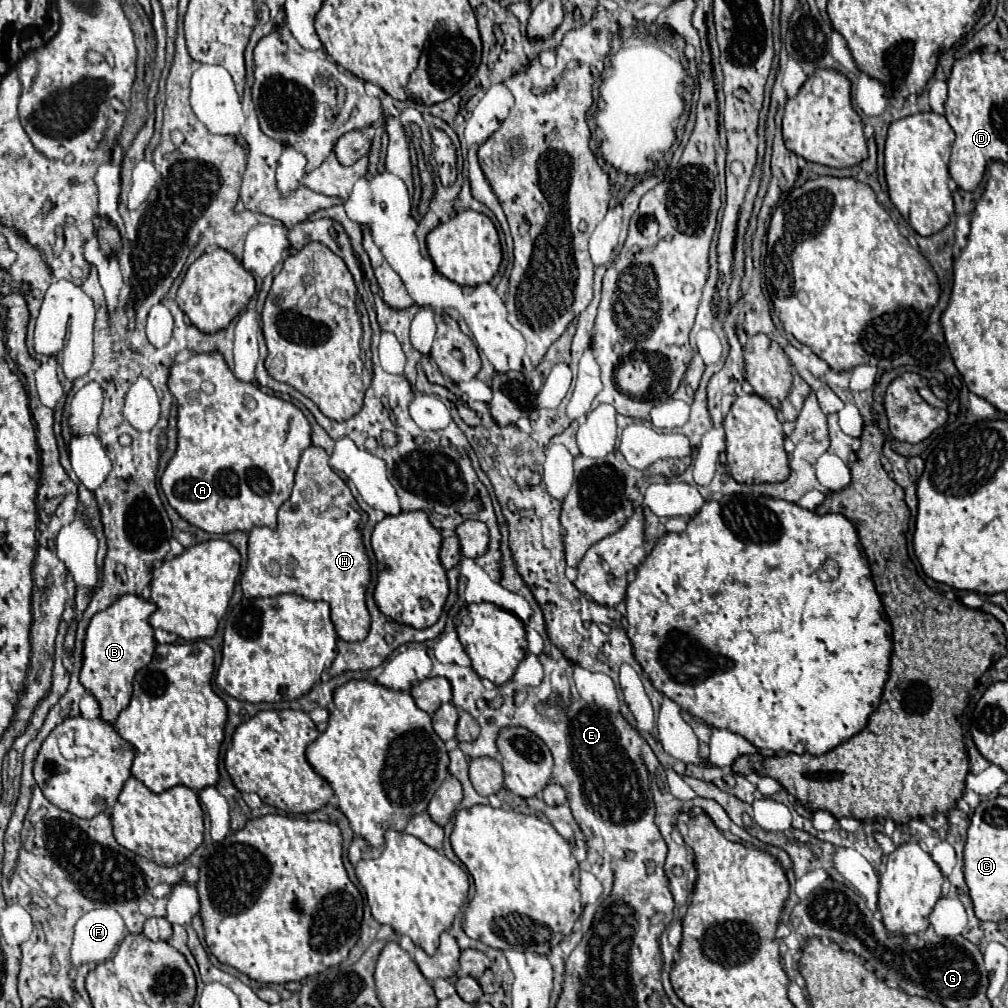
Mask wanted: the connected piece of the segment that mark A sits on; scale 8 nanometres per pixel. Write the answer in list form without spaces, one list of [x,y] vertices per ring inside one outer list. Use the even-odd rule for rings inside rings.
[[[195,354],[185,364],[173,364],[171,376],[169,376],[169,390],[173,392],[173,396],[177,398],[177,404],[179,404],[179,424],[177,424],[177,428],[179,428],[177,442],[179,444],[177,444],[175,456],[171,458],[169,466],[165,468],[165,472],[161,476],[161,488],[163,488],[165,496],[167,496],[167,502],[179,512],[181,518],[185,518],[193,526],[197,526],[197,528],[201,528],[205,532],[213,532],[213,534],[225,534],[225,532],[235,532],[235,530],[249,532],[253,526],[277,528],[277,510],[291,496],[293,476],[295,476],[301,452],[311,446],[311,426],[309,426],[305,414],[297,406],[293,406],[291,402],[285,402],[285,400],[281,400],[277,396],[269,396],[269,394],[261,392],[257,386],[253,386],[253,384],[239,382],[235,378],[235,374],[231,374],[229,366],[223,362],[221,354]]]

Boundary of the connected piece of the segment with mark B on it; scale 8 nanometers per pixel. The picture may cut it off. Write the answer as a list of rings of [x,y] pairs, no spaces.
[[[125,594],[119,596],[107,610],[97,612],[87,626],[81,684],[99,700],[101,718],[105,722],[115,722],[119,712],[129,704],[135,674],[151,662],[155,650],[155,630],[149,624],[149,616],[155,610],[157,606],[151,600]]]

